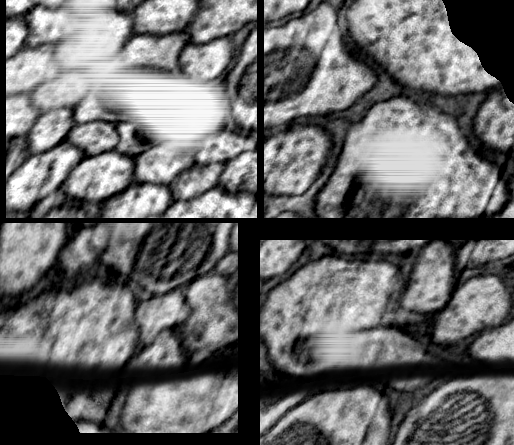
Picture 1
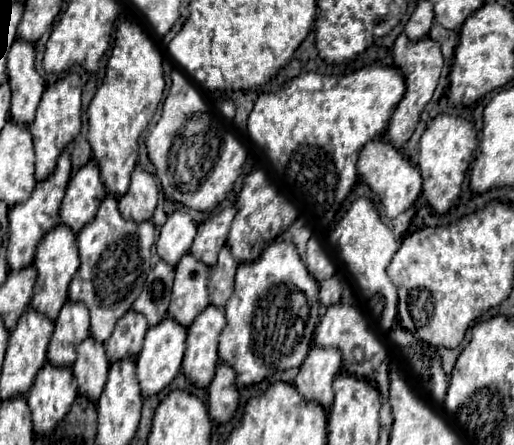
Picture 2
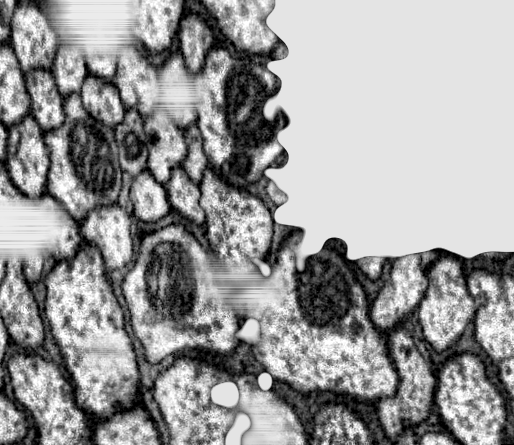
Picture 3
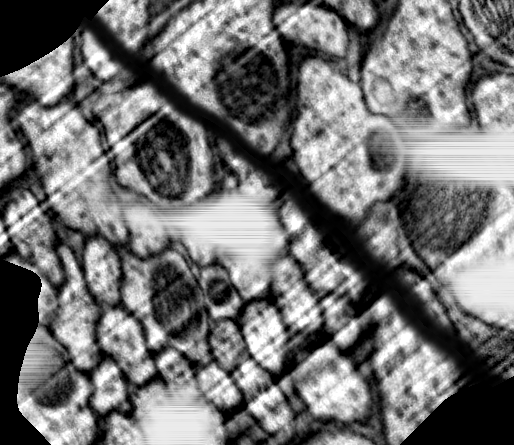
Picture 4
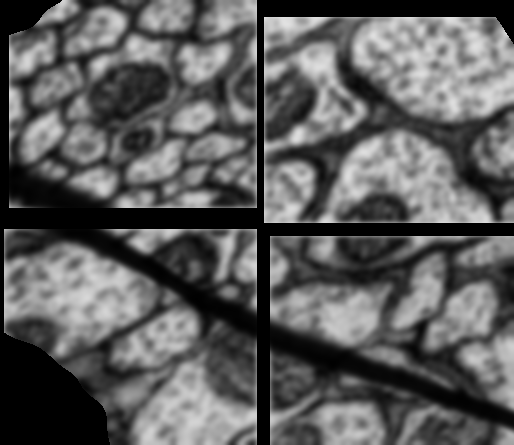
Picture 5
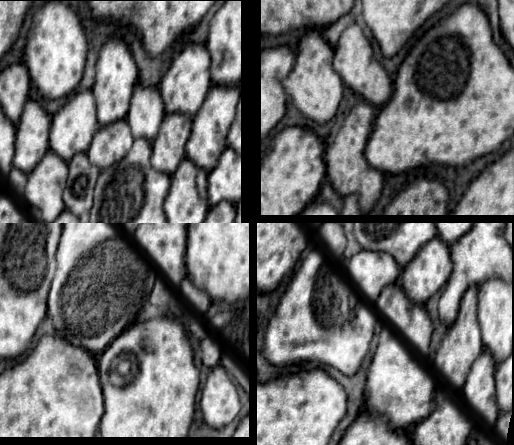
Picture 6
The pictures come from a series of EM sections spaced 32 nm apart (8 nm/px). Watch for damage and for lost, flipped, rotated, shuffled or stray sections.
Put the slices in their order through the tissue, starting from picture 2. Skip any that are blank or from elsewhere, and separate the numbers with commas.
2, 1, 4, 5, 6, 3

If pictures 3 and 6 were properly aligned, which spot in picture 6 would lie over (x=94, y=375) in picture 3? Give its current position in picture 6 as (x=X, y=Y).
(x=410, y=386)

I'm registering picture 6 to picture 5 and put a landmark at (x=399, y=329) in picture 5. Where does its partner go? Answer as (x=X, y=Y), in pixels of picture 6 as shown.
(x=346, y=30)

